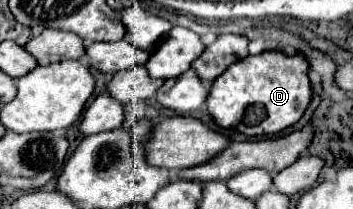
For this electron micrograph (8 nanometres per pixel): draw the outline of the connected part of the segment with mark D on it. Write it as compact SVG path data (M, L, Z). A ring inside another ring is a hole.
M263 51L233 63L211 85L207 107L221 127L237 129L249 137L279 133L297 123L313 99L309 79L309 61L303 53L287 55L283 51Z

